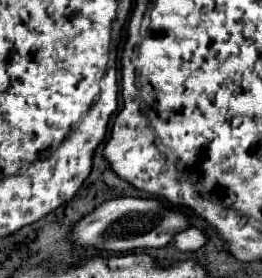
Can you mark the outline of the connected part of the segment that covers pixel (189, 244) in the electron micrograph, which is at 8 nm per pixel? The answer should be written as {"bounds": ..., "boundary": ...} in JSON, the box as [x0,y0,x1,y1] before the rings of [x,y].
{"bounds":[171,227,207,251],"boundary":[[[189,227],[189,229],[181,231],[181,233],[177,233],[177,235],[173,237],[171,245],[173,245],[175,249],[179,249],[179,251],[195,251],[195,249],[199,249],[201,245],[205,245],[205,241],[207,241],[207,239],[205,239],[203,231],[195,229],[195,227]]]}

